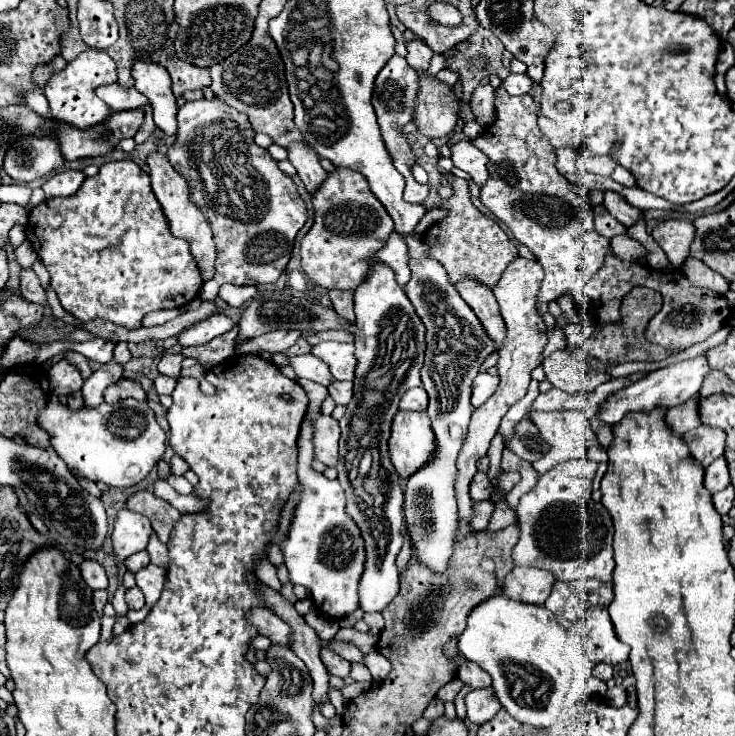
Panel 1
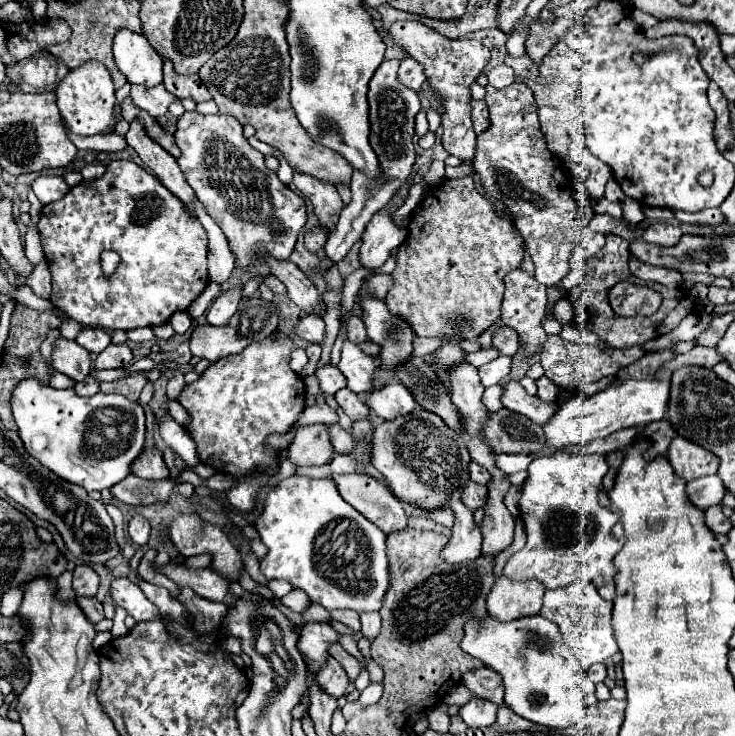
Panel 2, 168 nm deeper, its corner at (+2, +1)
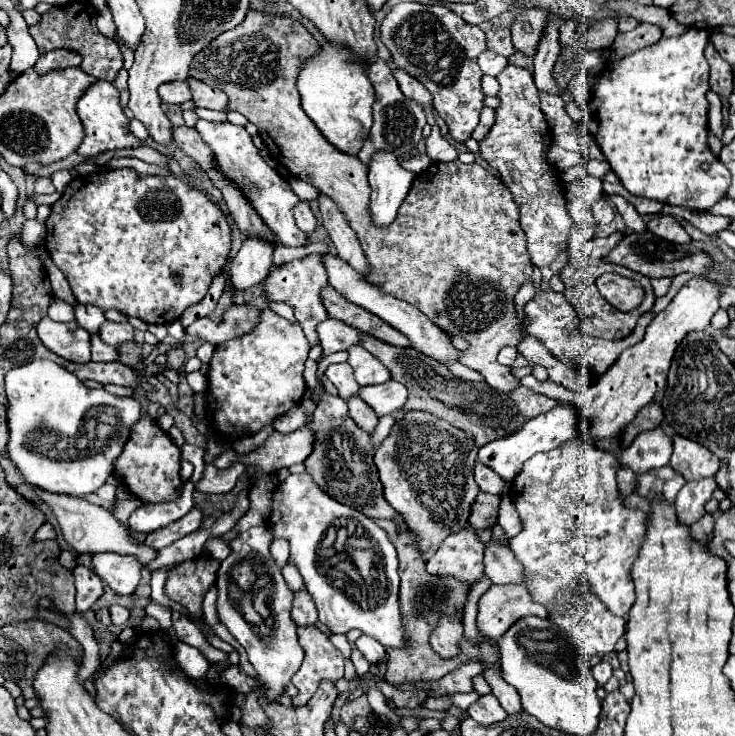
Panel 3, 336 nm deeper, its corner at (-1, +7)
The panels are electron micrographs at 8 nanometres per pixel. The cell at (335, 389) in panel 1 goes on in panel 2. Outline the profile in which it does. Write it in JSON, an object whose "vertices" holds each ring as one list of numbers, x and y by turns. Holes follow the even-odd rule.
{"vertices":[[341,389,337,395,335,395,335,401,343,407,343,411,353,419,353,421,357,421,357,419,369,419,371,415,369,415,369,407,363,403,363,399,357,395,357,393,353,393,351,389]]}

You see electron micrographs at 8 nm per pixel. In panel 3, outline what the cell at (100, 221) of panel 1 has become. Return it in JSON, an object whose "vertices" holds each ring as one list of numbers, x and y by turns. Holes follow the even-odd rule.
{"vertices":[[124,167,124,169,114,169,114,171,98,171,92,175,80,175,80,177,72,179,72,183,64,189,62,197,52,205,50,217,46,221,44,243,46,243,46,251,52,257,54,265,66,275,66,279,72,287,72,293,80,305,96,305,102,311,118,309,126,317,138,317,144,323,168,325,168,323,176,321,190,305,198,303,208,293,208,287,210,287,214,275,220,273,220,269,226,265,226,259,230,253,230,227,228,227,224,213,216,205,212,205,204,197,204,193,200,193,198,189,192,189,184,181,180,181,176,177,168,177,168,181,166,181,166,177,154,177,154,175,140,177,134,169]]}

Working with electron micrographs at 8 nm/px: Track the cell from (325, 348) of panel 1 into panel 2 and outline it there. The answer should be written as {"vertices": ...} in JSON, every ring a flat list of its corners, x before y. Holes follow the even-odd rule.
{"vertices":[[345,341,339,361,341,373,347,377,347,387,355,393,369,393,373,389,373,377,377,371,375,357,363,353,357,345]]}

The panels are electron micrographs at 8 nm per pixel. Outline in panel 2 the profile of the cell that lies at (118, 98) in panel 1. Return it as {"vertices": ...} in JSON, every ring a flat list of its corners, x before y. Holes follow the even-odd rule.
{"vertices":[[133,85,131,87,131,97,133,97,133,103,147,111,151,117,161,117,167,113,169,105,173,101,177,101,177,97,173,97,165,85,155,85,155,87,143,87,143,85]]}

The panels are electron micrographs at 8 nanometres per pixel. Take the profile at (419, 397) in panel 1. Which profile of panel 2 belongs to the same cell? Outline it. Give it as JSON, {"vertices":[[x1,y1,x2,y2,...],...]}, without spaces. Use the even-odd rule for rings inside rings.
{"vertices":[[391,381,383,389,367,393,363,397,363,401,377,417,381,417,385,421,407,415,417,407,413,395,399,381]]}

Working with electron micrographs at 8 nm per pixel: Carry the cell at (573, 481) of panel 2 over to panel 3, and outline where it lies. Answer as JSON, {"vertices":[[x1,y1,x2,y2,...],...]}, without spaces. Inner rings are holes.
{"vertices":[[580,437,580,439,574,439,574,441,562,443,560,447,552,449,552,451,538,453,538,455,534,455,534,457,530,457,530,459,524,463,524,469,520,471,520,475,512,481,512,487,510,487,510,493,508,493,508,495,510,495,510,499,514,501,514,505,516,505,518,513,520,513,520,519,522,519,522,525,524,525,524,527,522,527,522,531,520,531,516,537,510,539,510,549,514,551,516,559,518,559,518,561,522,563,522,567,524,567,524,585,526,585,526,589,530,591,532,599,534,599,536,603,542,603,548,611,550,611,550,609,564,609,562,601,568,597,568,593,570,593,572,589,582,589,582,591,586,591,586,593,596,593,596,595,602,599,602,603,604,603,614,615,618,615,618,617,624,617,624,615,628,613,628,609,632,607,634,599,636,599,636,595,634,595,634,583,632,583,628,571,630,571,630,567,632,567,632,559,636,557,636,551,640,549,640,539,644,537,644,513,642,513,640,509,630,511,630,509,626,509,626,507,622,505,622,495,620,495,620,491,618,491,618,487,616,487,616,477,614,477,614,475,616,475,616,469,618,469,618,459,616,459,616,455,612,455,610,451,606,451,606,449,602,449,602,447,590,445,590,443,586,443,586,441]]}

